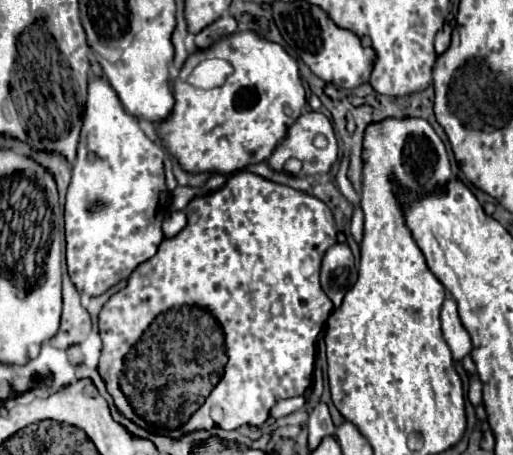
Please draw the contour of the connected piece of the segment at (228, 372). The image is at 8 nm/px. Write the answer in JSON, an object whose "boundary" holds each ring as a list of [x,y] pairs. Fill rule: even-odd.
{"boundary":[[[247,171],[235,173],[217,191],[197,195],[187,205],[185,215],[187,215],[185,229],[171,239],[163,239],[159,251],[133,271],[127,287],[121,289],[103,305],[99,313],[99,333],[103,339],[99,375],[103,377],[107,391],[113,397],[119,413],[129,421],[133,421],[135,425],[147,429],[145,421],[133,413],[125,395],[119,389],[123,357],[161,311],[179,305],[203,305],[221,323],[229,361],[225,365],[225,375],[221,377],[219,385],[211,391],[205,405],[197,409],[197,413],[187,421],[183,429],[169,433],[169,437],[181,439],[187,433],[201,431],[201,427],[205,429],[205,423],[213,421],[211,409],[215,405],[221,407],[223,417],[219,423],[207,423],[207,429],[213,429],[215,425],[227,431],[239,429],[243,425],[261,427],[269,419],[269,411],[279,399],[303,395],[311,385],[313,365],[315,365],[315,343],[325,319],[333,309],[331,299],[323,293],[319,285],[319,265],[323,253],[337,241],[333,215],[329,207],[317,197],[261,179]]]}

